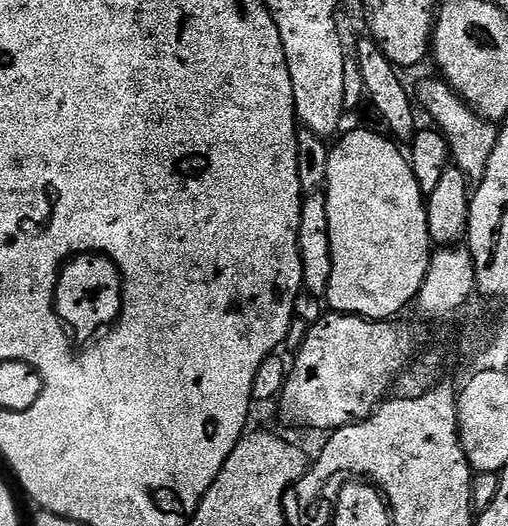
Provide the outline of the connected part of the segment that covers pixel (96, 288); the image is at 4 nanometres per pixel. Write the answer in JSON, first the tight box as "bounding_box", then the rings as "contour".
{"bounding_box":[55,254,123,338],"contour":[[[80,254],[72,257],[61,269],[55,289],[55,310],[64,322],[64,325],[75,335],[81,338],[89,338],[95,332],[100,332],[110,327],[119,317],[123,302],[122,282],[119,269],[110,258],[103,255]]]}

